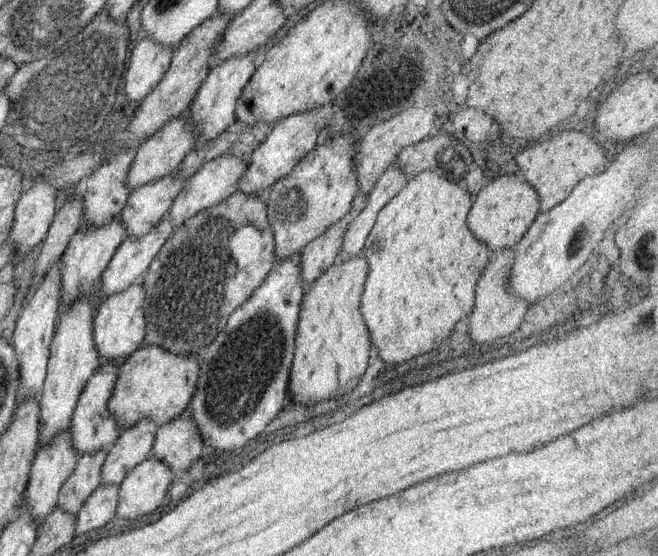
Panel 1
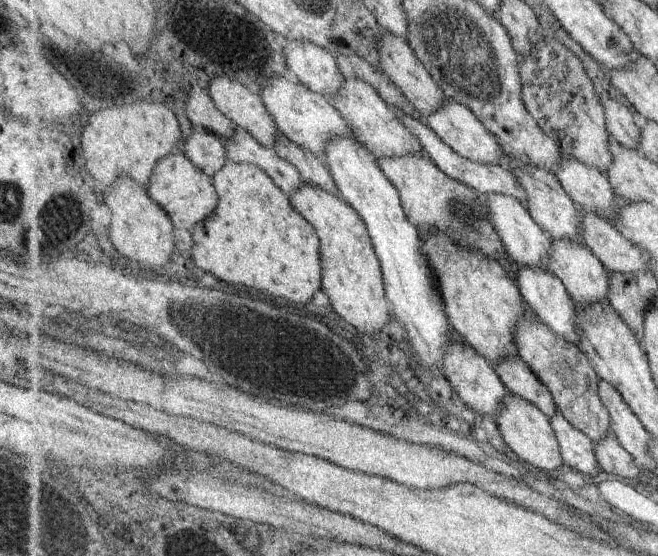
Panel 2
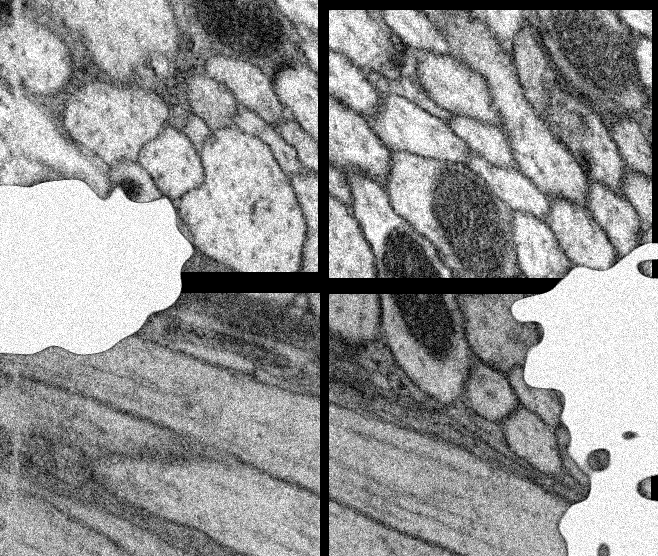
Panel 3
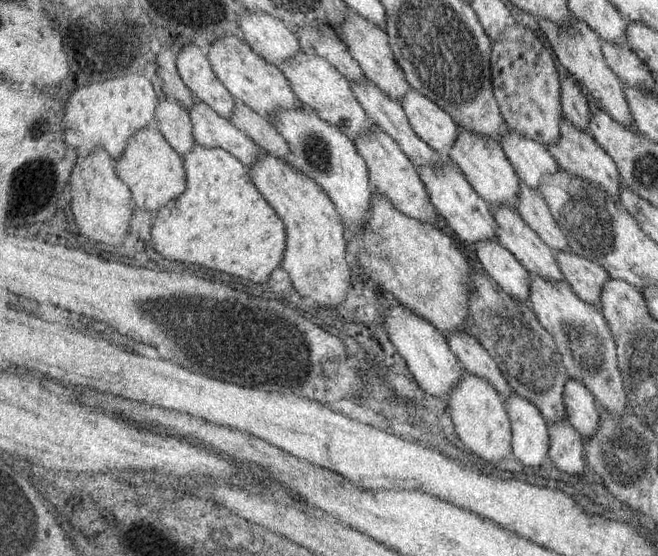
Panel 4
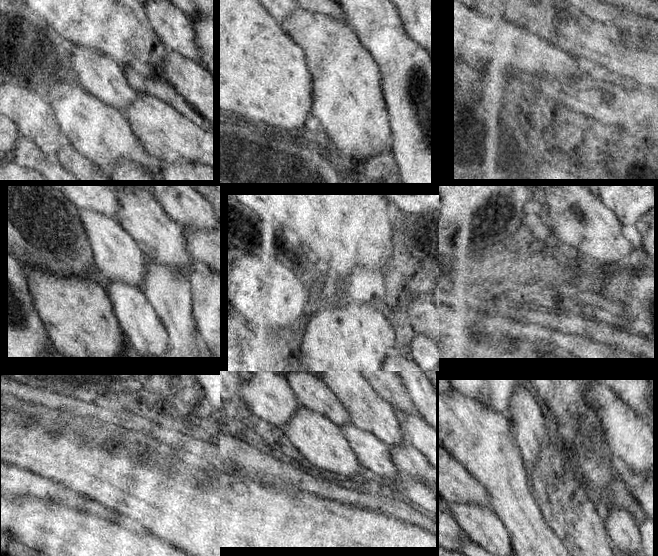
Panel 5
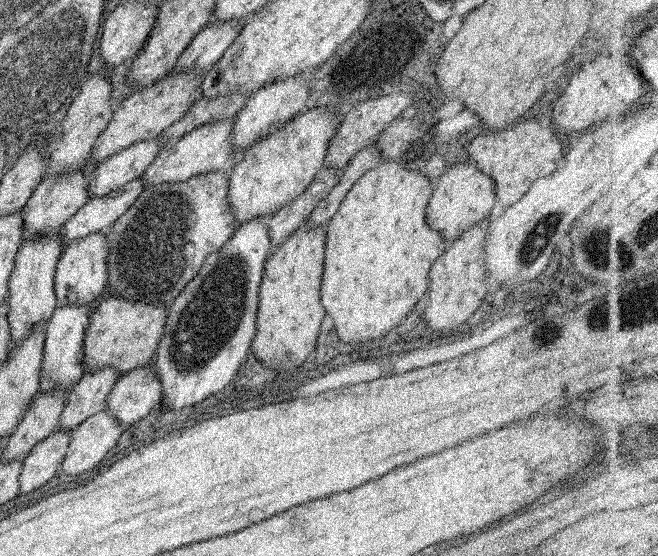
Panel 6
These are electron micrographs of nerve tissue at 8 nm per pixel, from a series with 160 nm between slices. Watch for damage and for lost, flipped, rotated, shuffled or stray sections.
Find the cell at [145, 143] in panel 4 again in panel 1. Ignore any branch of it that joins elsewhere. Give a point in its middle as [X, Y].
[502, 212]

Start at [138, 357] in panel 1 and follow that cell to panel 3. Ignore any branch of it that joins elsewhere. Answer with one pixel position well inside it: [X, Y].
[501, 325]

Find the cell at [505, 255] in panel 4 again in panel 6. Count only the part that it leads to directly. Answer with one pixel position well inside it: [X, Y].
[60, 367]

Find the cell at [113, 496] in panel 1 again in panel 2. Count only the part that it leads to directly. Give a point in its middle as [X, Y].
[579, 451]

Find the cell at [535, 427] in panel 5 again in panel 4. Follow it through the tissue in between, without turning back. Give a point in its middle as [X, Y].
[495, 18]

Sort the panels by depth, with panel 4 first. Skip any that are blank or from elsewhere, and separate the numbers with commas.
4, 2, 5, 3, 6, 1

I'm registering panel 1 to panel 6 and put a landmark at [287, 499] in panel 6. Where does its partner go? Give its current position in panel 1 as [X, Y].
[344, 506]

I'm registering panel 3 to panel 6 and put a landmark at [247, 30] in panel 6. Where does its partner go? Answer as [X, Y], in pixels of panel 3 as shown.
[391, 29]

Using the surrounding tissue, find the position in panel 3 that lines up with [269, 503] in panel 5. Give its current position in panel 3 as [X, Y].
[467, 482]

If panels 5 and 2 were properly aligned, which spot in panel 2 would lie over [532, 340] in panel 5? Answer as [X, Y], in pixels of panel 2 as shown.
[95, 368]

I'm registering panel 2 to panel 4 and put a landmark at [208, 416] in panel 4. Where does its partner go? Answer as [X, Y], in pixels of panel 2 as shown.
[258, 429]

